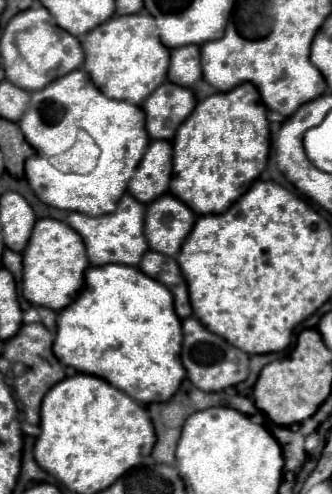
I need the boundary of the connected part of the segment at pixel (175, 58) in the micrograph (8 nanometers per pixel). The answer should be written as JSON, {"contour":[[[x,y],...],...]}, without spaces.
{"contour":[[[184,45],[180,49],[172,49],[168,81],[176,83],[176,85],[192,87],[200,79],[202,79],[200,47],[198,45]]]}

